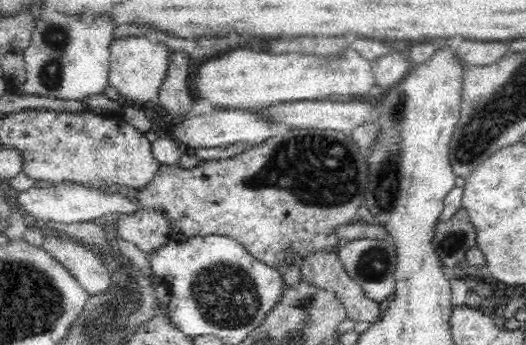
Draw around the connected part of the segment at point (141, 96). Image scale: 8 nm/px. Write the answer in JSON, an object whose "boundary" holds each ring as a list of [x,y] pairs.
{"boundary":[[[150,34],[142,37],[124,37],[110,42],[110,85],[116,88],[126,104],[156,101],[167,77],[174,52],[160,40],[148,40],[148,36]]]}

